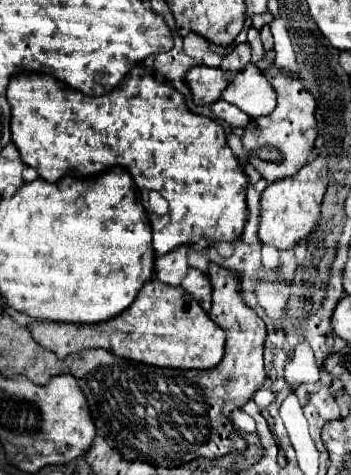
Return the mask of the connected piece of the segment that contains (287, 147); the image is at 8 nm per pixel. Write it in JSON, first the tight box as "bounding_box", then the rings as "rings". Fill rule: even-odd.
{"bounding_box":[241,66,317,182],"rings":[[[275,66],[261,70],[261,72],[263,72],[263,76],[269,78],[269,84],[277,92],[277,108],[267,116],[249,120],[249,124],[245,126],[245,134],[241,136],[241,142],[243,142],[243,150],[245,150],[245,162],[249,162],[257,172],[261,172],[261,176],[267,182],[275,182],[275,180],[297,174],[307,164],[307,158],[309,158],[315,138],[317,138],[315,98],[303,88],[299,78],[287,78]],[[261,146],[275,146],[277,150],[281,150],[285,160],[279,164],[271,164],[271,162],[259,160],[257,156],[251,156]]]}

